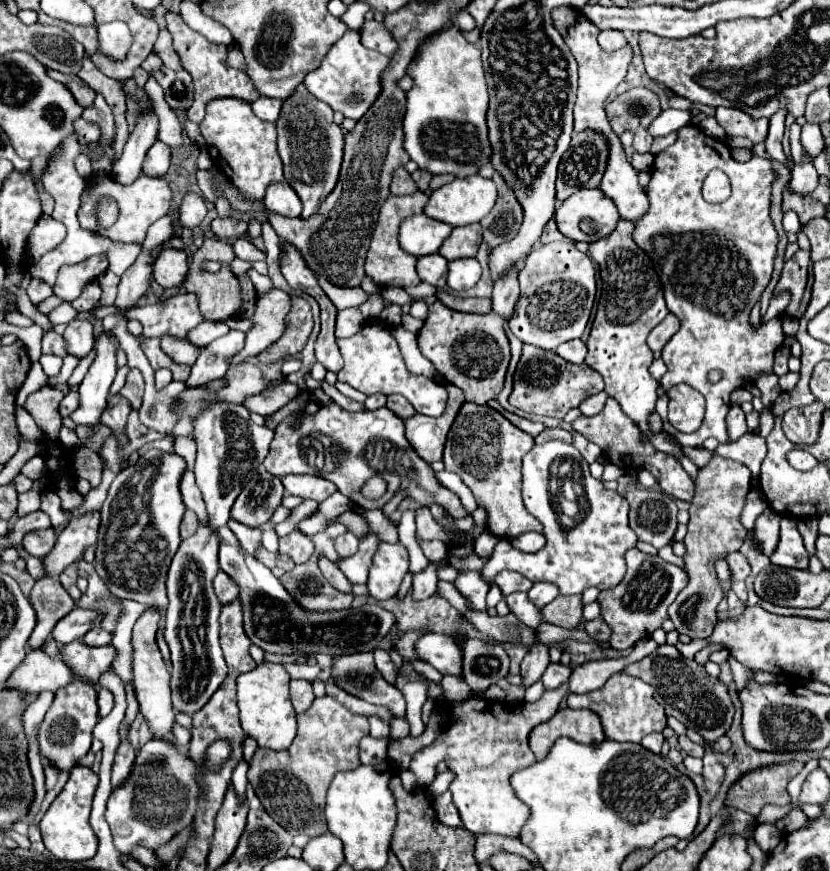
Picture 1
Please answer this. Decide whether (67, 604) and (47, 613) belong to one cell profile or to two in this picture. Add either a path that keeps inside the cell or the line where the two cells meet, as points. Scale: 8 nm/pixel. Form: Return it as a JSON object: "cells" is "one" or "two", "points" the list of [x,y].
{"cells":"one","points":[[57,613]]}

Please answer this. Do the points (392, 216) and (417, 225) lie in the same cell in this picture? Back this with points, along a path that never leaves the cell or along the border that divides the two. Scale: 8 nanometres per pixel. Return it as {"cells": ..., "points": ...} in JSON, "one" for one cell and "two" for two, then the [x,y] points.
{"cells":"two","points":[[418,258],[413,254],[408,254],[400,246],[399,231],[400,226],[402,225],[402,222],[404,220],[407,220],[412,216],[424,213]]}

